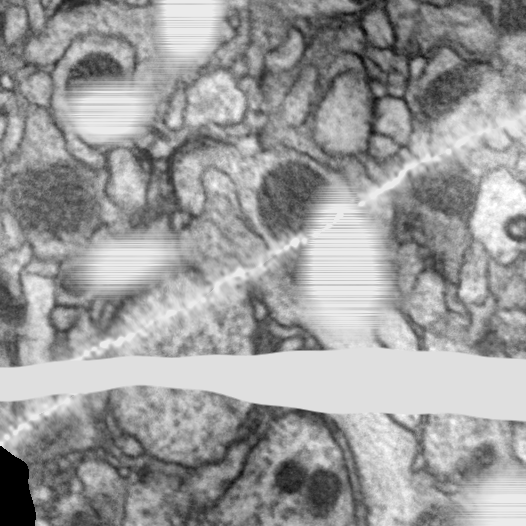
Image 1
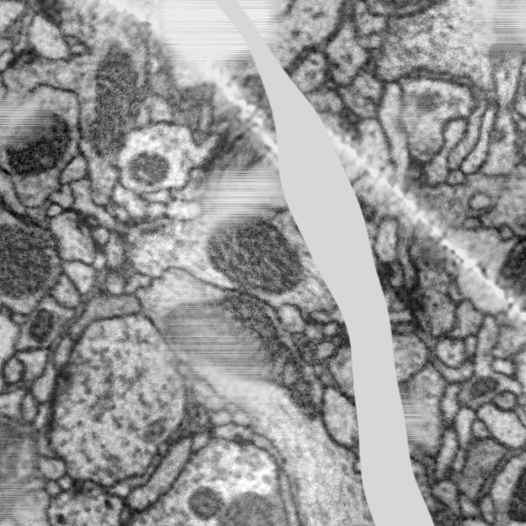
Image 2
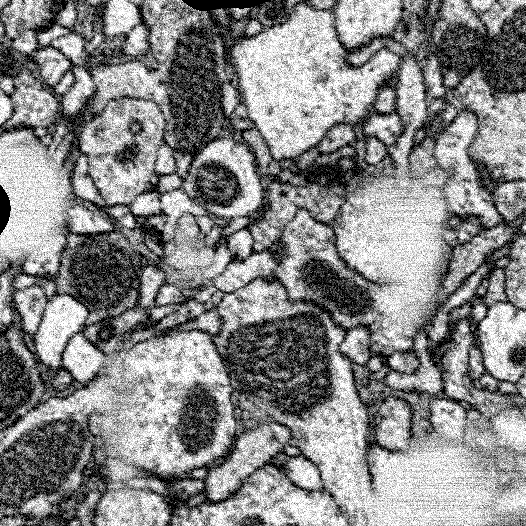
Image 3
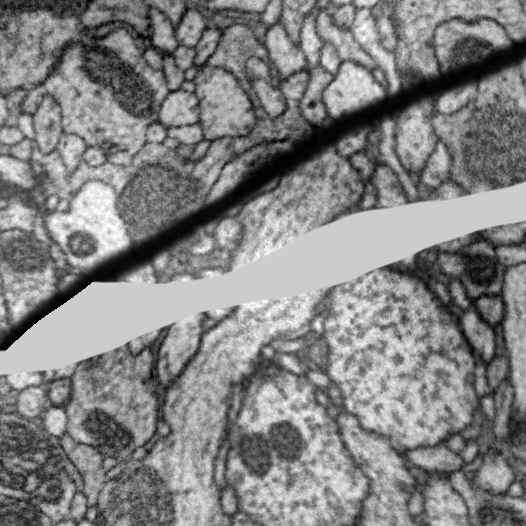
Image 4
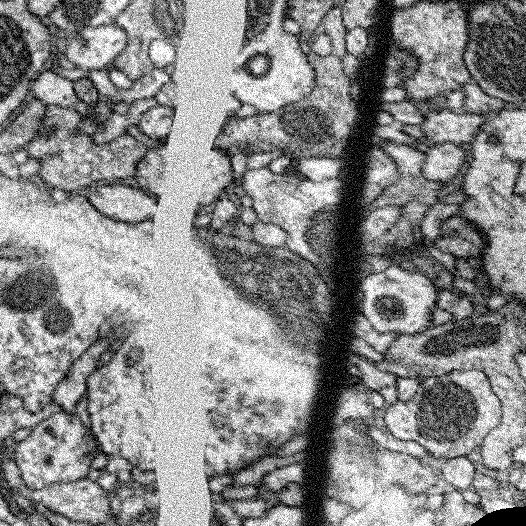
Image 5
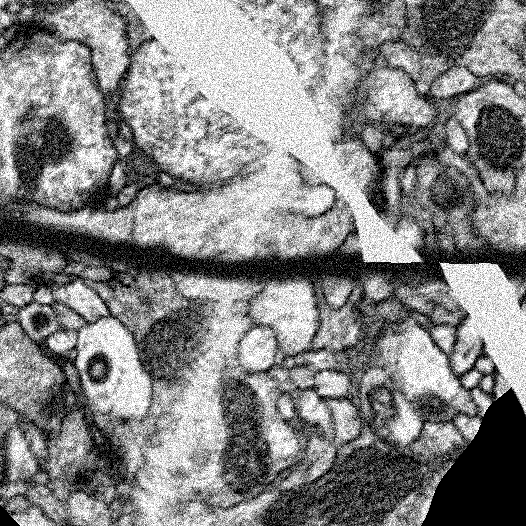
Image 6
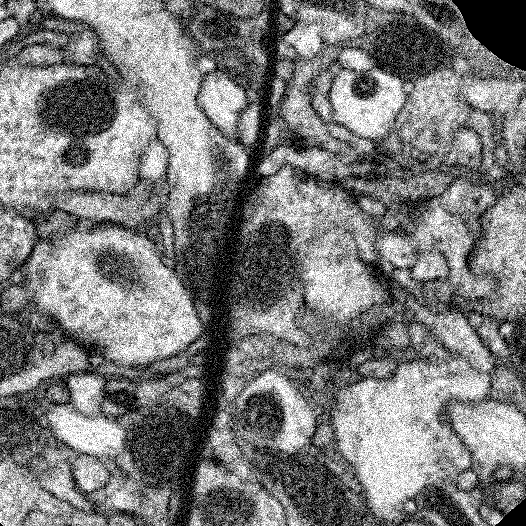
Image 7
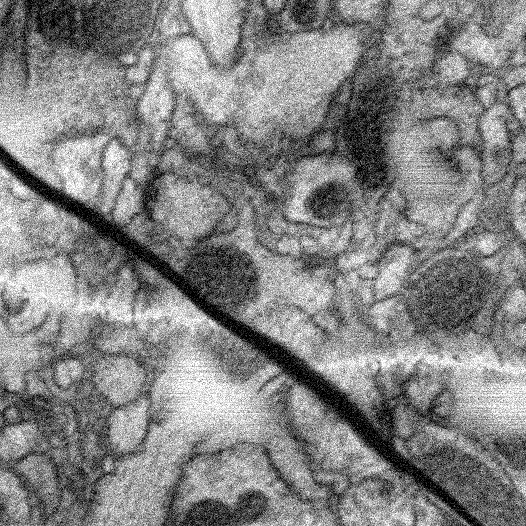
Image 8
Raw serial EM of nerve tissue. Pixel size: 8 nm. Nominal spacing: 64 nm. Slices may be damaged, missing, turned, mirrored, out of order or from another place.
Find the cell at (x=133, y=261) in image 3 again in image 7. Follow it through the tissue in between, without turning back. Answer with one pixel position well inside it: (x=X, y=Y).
(x=164, y=450)

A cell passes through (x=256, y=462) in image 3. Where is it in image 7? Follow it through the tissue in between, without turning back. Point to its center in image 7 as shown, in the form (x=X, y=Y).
(x=93, y=205)

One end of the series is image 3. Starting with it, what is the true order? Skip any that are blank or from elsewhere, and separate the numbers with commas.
3, 7, 8, 2, 5, 1, 4, 6

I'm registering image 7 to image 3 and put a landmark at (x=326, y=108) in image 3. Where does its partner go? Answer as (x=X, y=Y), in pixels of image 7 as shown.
(x=396, y=397)

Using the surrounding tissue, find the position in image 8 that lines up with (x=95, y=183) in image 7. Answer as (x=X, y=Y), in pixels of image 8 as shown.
(x=268, y=471)

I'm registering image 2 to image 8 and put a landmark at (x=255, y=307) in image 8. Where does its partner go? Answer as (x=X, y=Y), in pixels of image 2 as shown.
(x=215, y=271)

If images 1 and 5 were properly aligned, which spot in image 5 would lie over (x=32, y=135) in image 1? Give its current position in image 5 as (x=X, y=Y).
(x=413, y=486)

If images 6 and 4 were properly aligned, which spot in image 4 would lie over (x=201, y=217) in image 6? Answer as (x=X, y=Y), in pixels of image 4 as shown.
(x=290, y=223)

